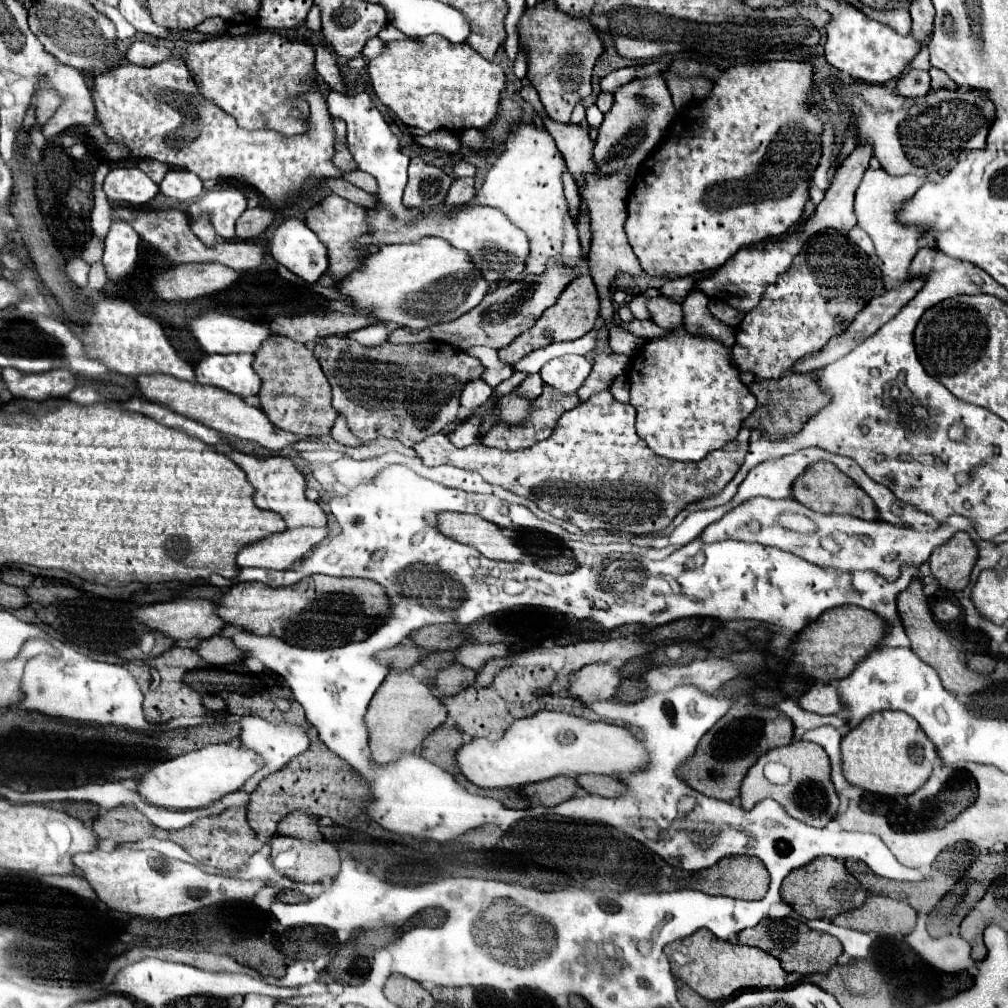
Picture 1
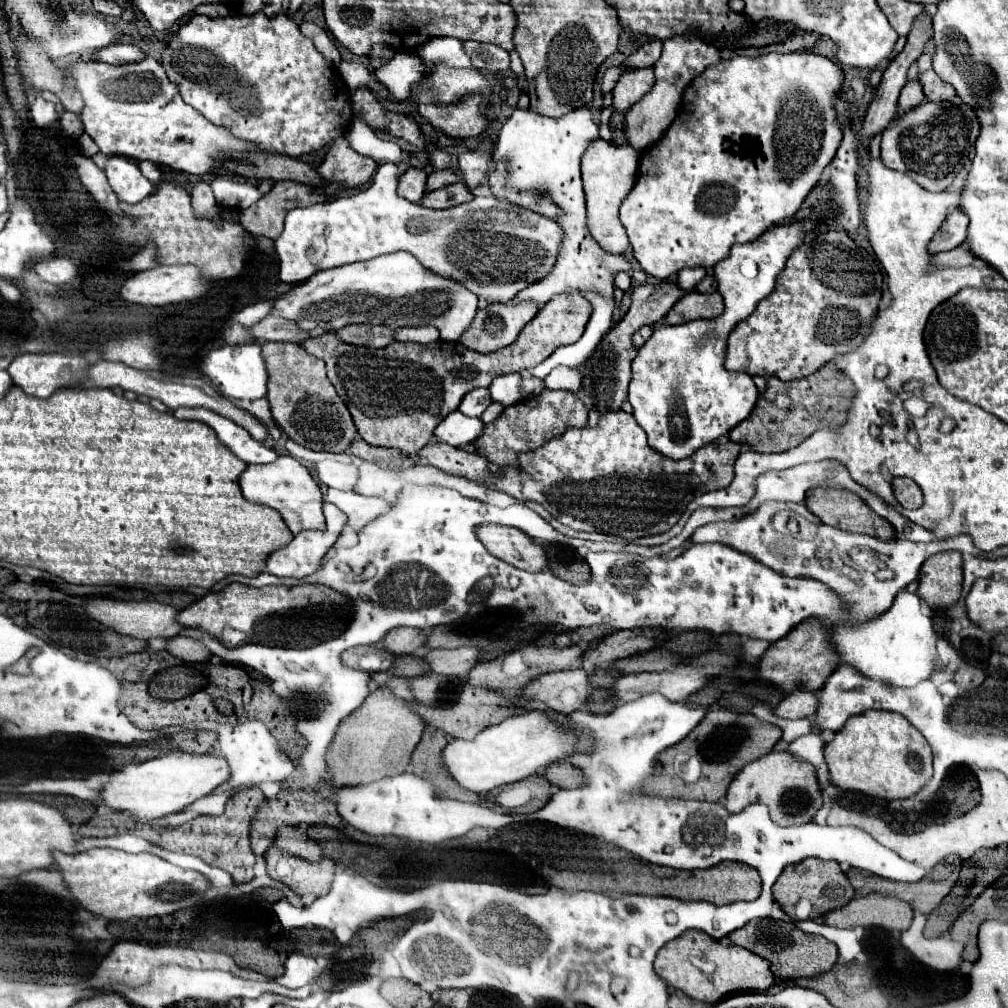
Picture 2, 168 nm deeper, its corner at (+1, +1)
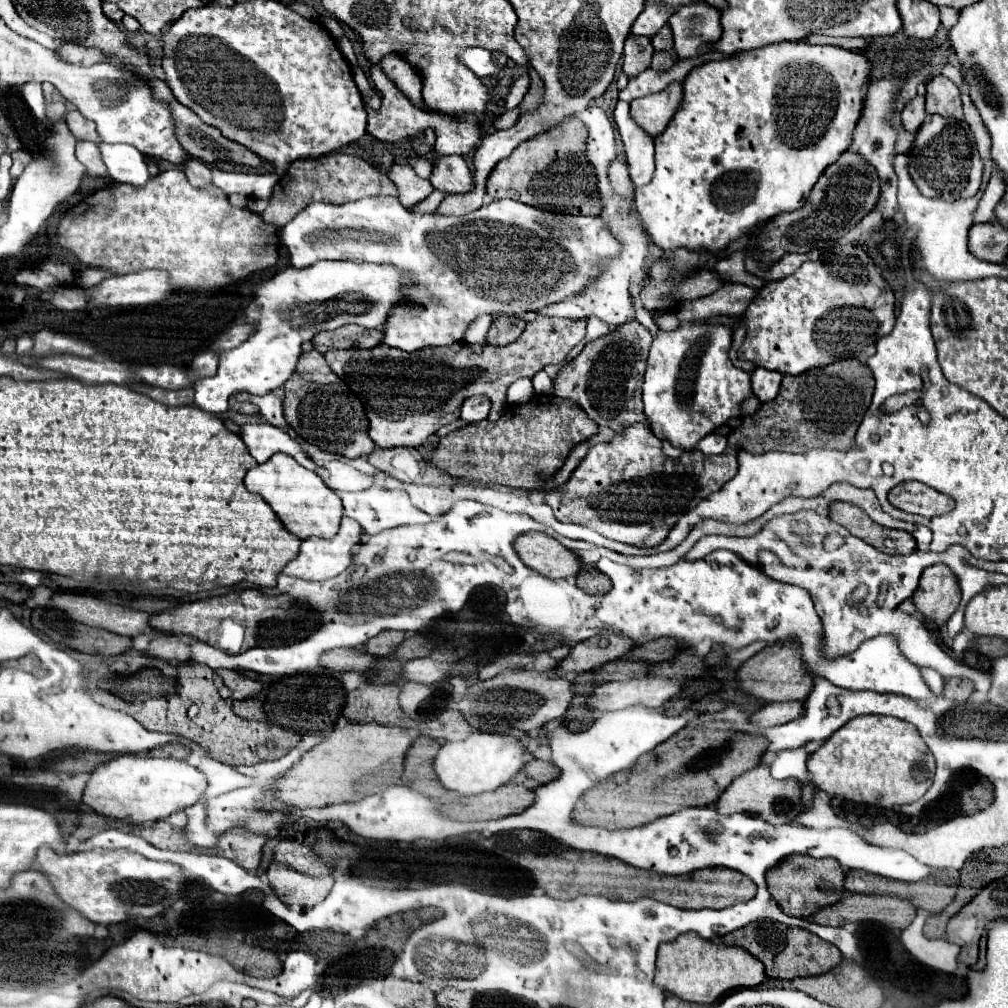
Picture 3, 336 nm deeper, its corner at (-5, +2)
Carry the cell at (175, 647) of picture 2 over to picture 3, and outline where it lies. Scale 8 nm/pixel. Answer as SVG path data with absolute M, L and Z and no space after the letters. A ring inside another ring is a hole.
M160 633L150 641L144 655L154 657L154 659L162 659L162 661L186 663L186 661L190 661L190 647L186 643L180 643L174 635Z

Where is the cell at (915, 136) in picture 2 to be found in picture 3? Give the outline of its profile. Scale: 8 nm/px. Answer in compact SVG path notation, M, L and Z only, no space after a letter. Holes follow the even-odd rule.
M932 115L930 121L926 121L920 127L914 145L908 153L908 159L910 159L910 175L916 187L926 197L942 197L944 201L956 201L974 197L980 189L984 165L966 121L958 123L954 119Z

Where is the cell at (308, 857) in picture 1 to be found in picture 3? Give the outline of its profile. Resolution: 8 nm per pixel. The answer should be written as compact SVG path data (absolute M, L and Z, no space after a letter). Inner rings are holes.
M272 863L268 867L270 885L276 897L286 905L300 905L300 907L314 907L330 893L334 879L332 877L308 877L284 865Z

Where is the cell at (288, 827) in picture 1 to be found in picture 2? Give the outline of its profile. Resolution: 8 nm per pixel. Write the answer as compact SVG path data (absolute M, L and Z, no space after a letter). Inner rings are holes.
M302 834L302 836L278 836L274 842L276 842L276 846L280 846L288 854L296 854L296 856L306 858L306 860L320 860L322 858L320 844L312 838L308 838L306 834Z

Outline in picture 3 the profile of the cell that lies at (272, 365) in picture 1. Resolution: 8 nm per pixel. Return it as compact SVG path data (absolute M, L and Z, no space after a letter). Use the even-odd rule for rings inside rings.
M318 351L302 353L294 375L284 385L284 415L290 427L308 443L320 447L322 451L336 453L348 459L366 457L374 451L374 441L368 437L370 421L366 417L364 405L354 393L348 393L348 385L328 367L326 359Z

